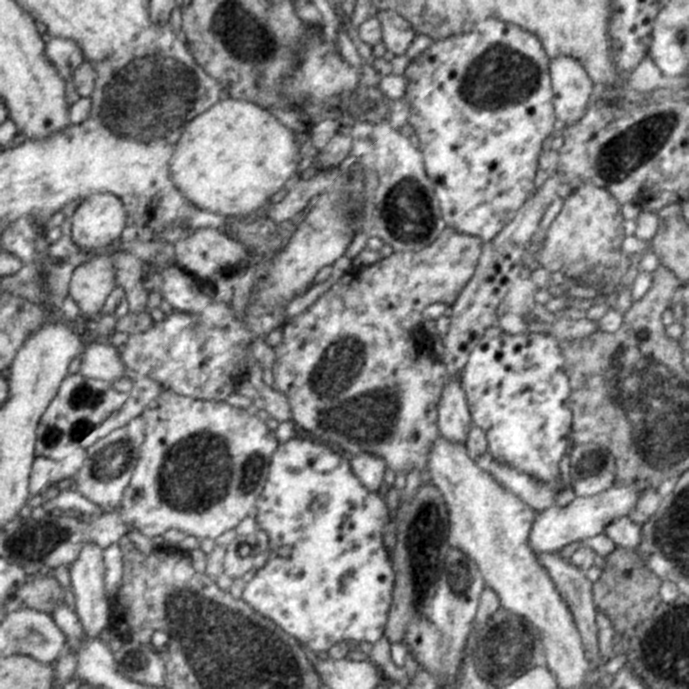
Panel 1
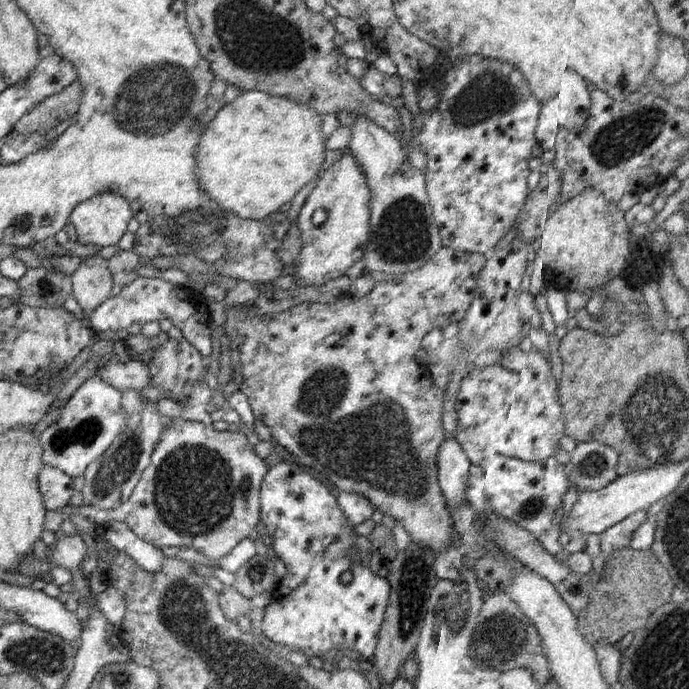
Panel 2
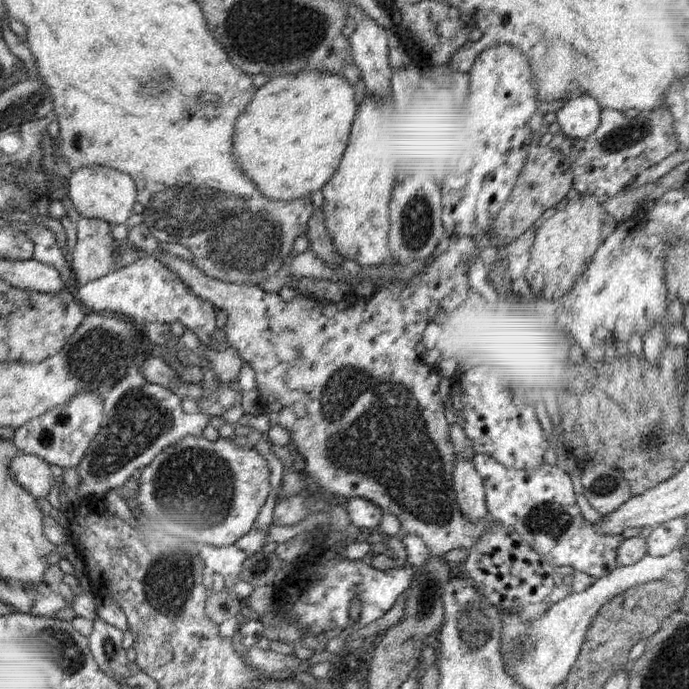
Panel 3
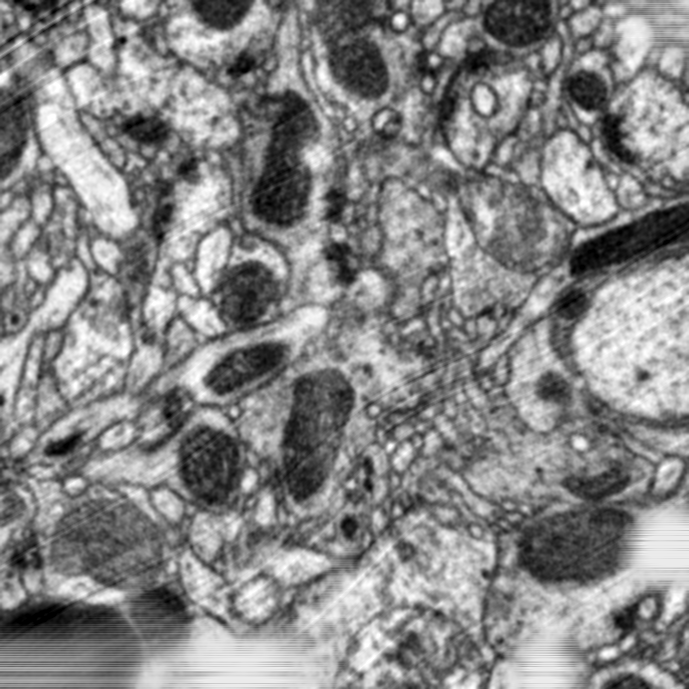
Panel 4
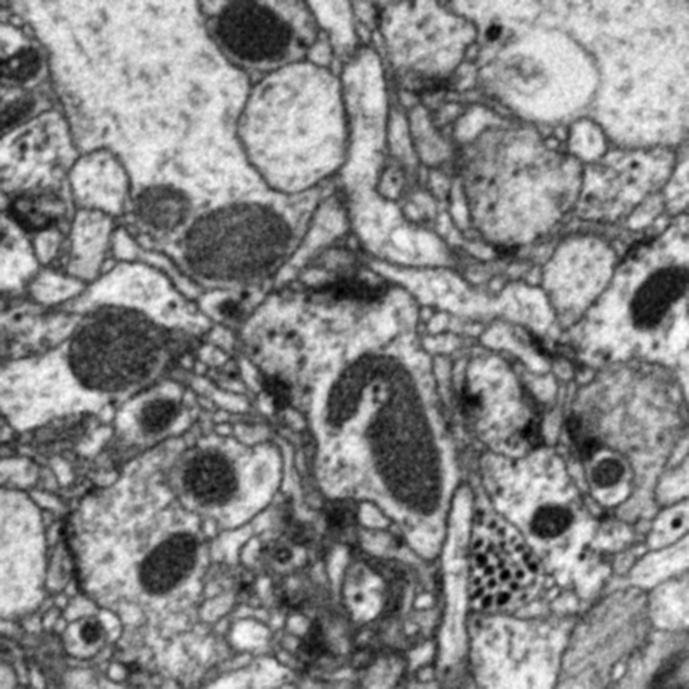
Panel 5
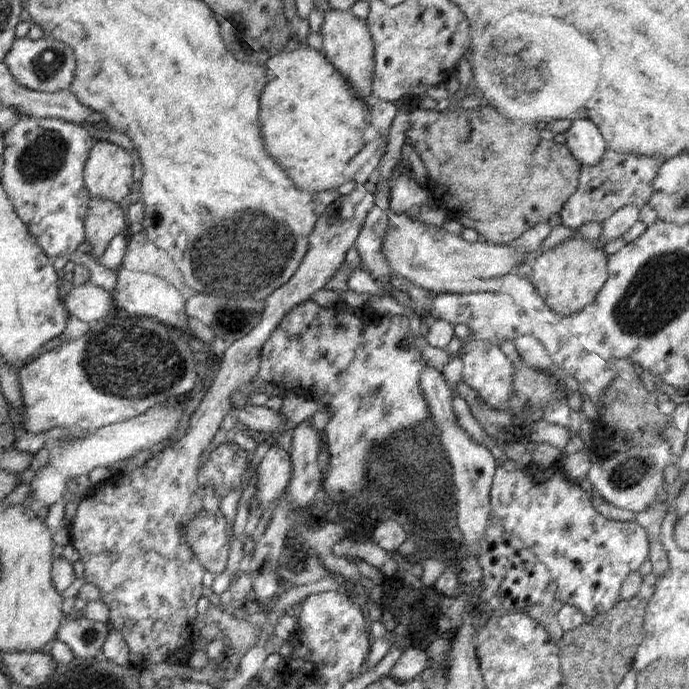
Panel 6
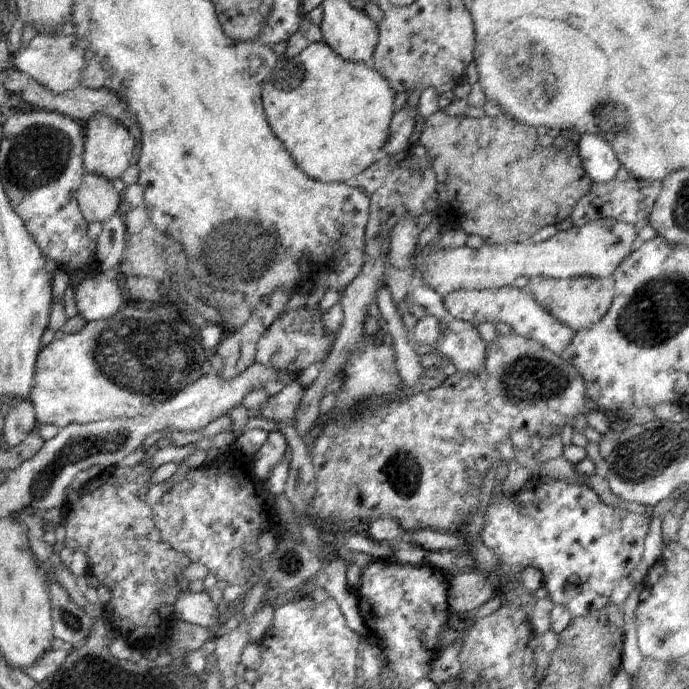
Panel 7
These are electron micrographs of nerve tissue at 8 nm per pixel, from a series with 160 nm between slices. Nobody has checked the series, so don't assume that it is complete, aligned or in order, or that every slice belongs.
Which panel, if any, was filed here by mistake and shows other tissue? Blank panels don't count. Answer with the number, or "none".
4

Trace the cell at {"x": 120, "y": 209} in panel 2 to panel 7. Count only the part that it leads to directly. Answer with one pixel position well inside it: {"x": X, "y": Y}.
{"x": 109, "y": 148}

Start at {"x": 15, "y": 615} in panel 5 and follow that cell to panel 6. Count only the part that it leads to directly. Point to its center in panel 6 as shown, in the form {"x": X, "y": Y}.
{"x": 6, "y": 558}

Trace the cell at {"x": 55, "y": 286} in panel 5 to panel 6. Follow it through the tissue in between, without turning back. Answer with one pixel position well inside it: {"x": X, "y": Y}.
{"x": 89, "y": 303}

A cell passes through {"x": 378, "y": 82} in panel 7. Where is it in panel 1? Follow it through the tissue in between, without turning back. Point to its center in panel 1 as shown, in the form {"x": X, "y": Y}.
{"x": 232, "y": 158}

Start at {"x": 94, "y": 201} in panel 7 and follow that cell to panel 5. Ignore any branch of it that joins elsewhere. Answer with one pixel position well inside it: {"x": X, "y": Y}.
{"x": 90, "y": 235}

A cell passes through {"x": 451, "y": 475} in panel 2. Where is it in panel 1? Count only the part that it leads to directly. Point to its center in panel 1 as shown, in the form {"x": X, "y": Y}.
{"x": 455, "y": 417}

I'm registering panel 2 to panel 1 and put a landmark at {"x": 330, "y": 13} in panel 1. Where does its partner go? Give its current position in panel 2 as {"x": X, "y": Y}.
{"x": 334, "y": 15}

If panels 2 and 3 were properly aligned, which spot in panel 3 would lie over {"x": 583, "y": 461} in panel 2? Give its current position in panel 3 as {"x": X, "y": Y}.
{"x": 584, "y": 482}

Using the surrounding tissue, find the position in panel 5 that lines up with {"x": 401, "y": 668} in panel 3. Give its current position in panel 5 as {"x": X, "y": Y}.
{"x": 392, "y": 673}

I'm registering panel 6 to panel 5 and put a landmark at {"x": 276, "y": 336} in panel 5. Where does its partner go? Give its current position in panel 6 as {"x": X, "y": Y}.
{"x": 283, "y": 342}

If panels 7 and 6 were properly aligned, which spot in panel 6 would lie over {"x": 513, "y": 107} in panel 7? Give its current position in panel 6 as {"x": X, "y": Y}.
{"x": 506, "y": 101}

